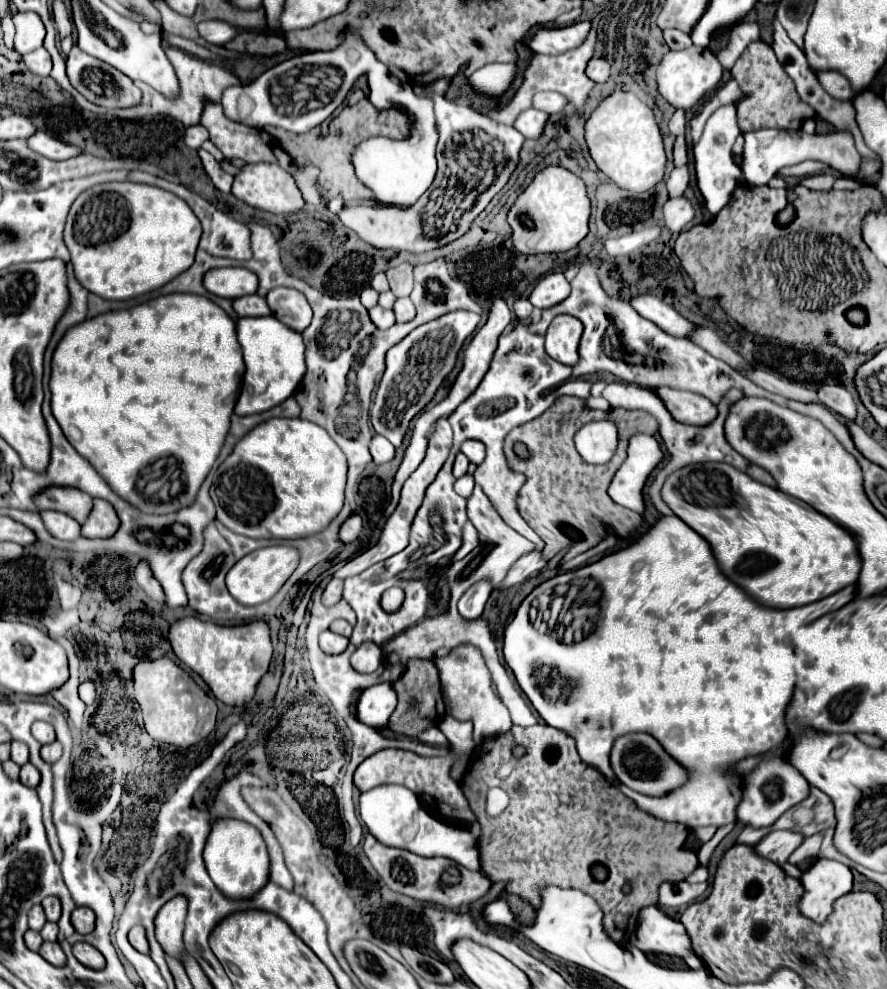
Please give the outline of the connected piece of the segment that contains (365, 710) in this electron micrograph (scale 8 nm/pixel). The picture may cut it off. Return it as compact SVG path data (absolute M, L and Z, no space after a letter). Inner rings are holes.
M389 682L367 688L357 702L357 718L373 728L385 728L397 706L397 694Z

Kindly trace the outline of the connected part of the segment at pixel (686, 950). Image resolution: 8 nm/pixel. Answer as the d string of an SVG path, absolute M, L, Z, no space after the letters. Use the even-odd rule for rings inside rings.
M657 906L641 910L631 940L645 954L667 954L677 958L693 954L691 938L683 924L663 914Z

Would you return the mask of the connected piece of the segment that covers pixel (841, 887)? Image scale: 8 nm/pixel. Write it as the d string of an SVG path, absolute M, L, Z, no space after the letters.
M819 858L807 872L803 872L801 884L805 886L805 894L799 902L801 914L815 922L823 922L833 902L853 890L853 872L849 866Z

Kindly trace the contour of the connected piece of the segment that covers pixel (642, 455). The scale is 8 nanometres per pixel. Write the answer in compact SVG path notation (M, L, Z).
M635 434L629 440L627 460L617 470L611 486L609 496L613 500L627 500L629 498L629 486L637 484L643 486L643 482L649 480L653 470L663 462L665 454L653 436L647 434Z

